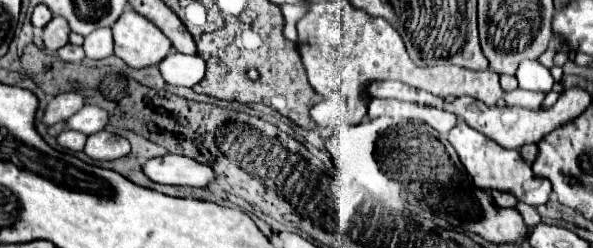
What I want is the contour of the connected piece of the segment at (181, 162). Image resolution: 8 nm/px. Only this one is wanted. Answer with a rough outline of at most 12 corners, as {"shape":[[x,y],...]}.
{"shape":[[166,154],[142,168],[160,184],[206,188],[212,168]]}

